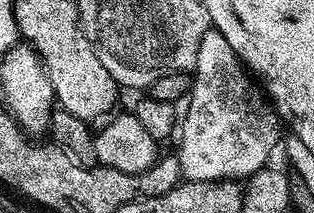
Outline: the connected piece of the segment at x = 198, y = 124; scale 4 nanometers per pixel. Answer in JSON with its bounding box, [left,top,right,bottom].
[176,29,280,183]

